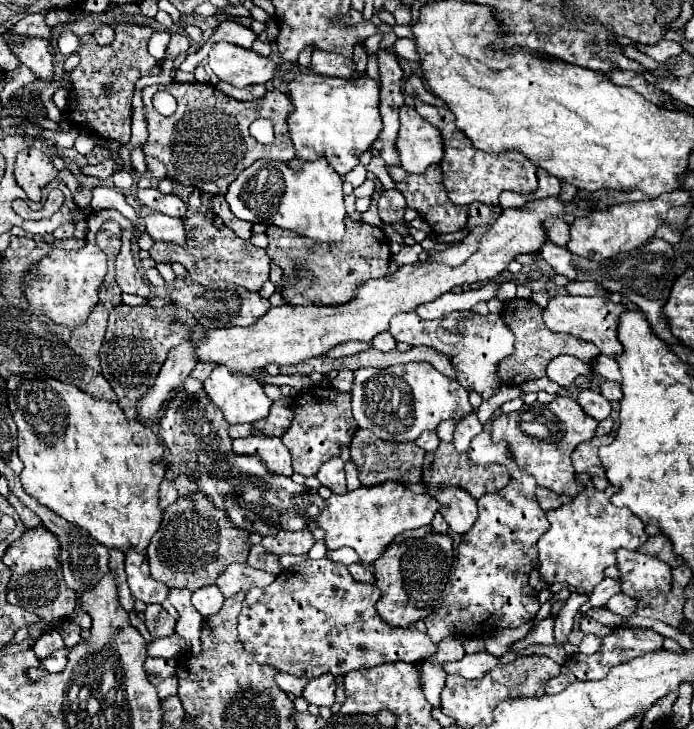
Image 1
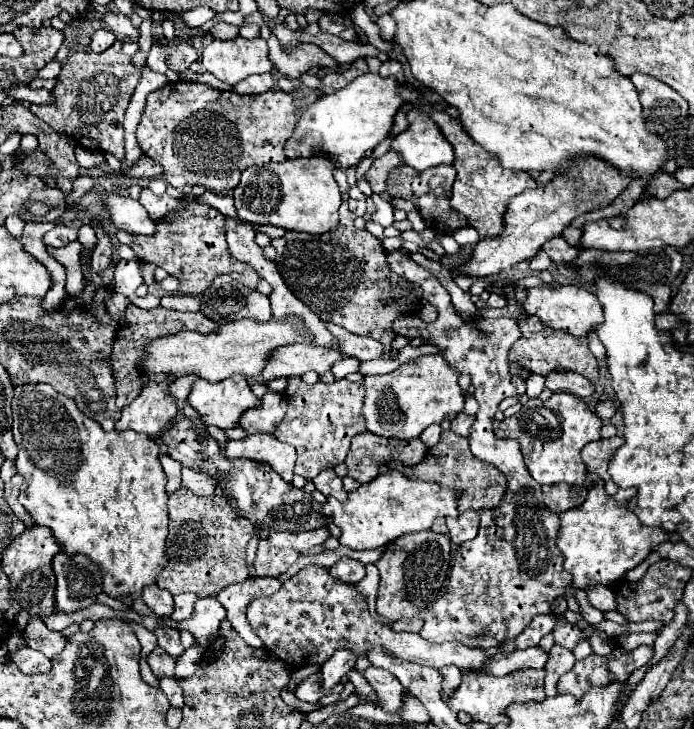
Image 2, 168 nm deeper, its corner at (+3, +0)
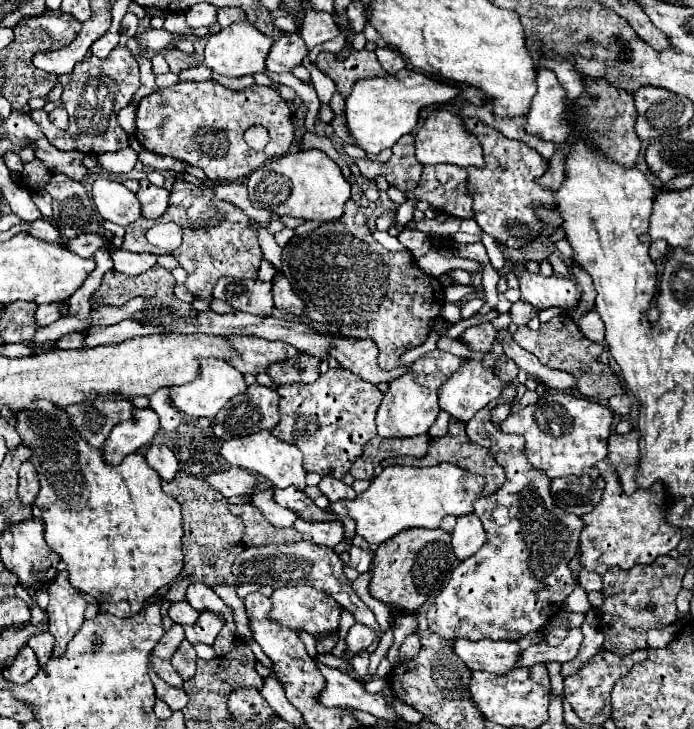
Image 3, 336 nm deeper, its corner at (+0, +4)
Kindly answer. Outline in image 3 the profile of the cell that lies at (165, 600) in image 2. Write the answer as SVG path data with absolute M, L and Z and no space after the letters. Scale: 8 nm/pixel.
M178 601L178 603L172 603L172 607L168 609L168 617L178 623L178 625L192 625L196 623L200 611L196 611L194 607L190 607L188 601Z

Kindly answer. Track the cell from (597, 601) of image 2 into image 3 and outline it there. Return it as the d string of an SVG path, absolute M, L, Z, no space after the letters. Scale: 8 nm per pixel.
M580 569L578 573L578 583L590 593L590 591L600 591L602 589L602 577L596 573L588 573L584 569Z

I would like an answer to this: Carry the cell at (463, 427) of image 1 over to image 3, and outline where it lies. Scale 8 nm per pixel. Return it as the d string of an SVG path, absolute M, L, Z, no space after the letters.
M466 359L464 363L466 367L460 367L460 371L440 387L438 401L442 411L468 423L480 409L498 399L504 383L480 361Z

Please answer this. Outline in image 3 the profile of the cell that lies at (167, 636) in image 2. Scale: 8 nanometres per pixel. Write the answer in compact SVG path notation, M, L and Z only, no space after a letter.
M182 641L178 651L172 657L172 667L182 677L182 681L190 679L196 673L196 651L188 641Z

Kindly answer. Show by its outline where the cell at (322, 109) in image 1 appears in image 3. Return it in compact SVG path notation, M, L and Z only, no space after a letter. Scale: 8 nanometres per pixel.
M402 69L396 75L386 77L374 77L374 79L362 79L354 85L350 97L346 99L346 121L352 137L356 139L356 145L362 147L366 153L380 153L388 147L392 147L402 135L412 133L418 125L420 111L430 105L442 105L458 97L458 89L434 81L418 71Z

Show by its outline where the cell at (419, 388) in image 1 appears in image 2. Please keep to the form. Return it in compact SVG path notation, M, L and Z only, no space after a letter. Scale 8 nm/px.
M423 355L411 363L397 367L387 375L365 375L363 415L367 431L381 437L411 439L419 437L431 423L455 419L455 415L461 413L465 405L457 379L459 373L451 369L441 355Z

